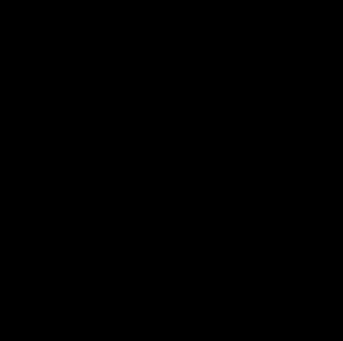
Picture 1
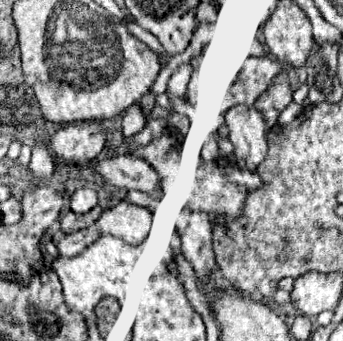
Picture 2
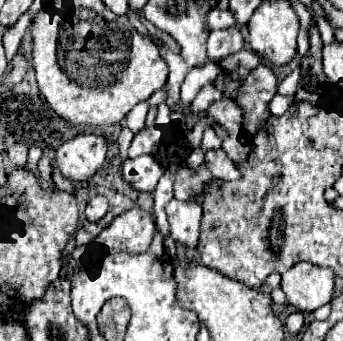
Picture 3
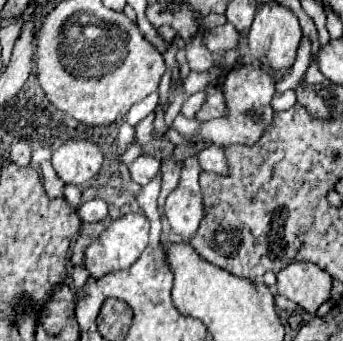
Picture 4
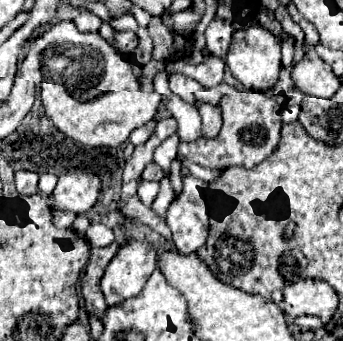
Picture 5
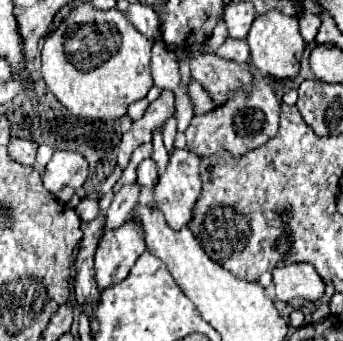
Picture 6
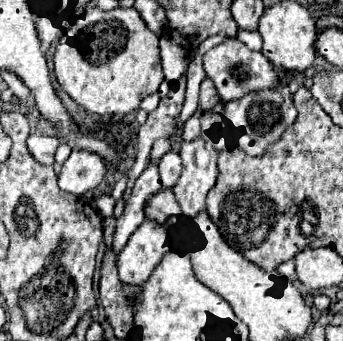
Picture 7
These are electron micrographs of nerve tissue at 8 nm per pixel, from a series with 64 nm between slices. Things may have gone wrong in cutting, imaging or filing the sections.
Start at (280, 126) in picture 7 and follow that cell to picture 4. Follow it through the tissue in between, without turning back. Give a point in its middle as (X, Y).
(248, 91)

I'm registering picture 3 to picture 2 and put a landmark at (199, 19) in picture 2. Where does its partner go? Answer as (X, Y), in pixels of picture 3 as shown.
(218, 28)

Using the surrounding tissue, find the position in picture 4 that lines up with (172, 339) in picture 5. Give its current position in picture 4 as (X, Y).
(160, 317)

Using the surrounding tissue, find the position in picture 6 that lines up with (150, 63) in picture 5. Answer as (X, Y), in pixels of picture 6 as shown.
(170, 42)

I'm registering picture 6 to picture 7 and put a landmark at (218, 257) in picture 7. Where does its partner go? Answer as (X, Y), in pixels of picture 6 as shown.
(195, 266)

